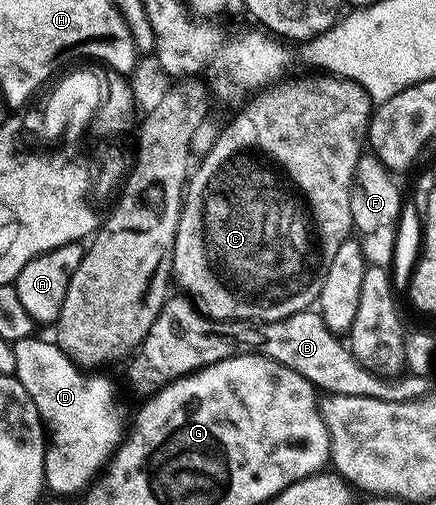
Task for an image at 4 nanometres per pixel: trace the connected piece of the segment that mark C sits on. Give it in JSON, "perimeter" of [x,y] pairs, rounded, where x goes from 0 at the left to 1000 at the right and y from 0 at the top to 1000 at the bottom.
{"perimeter":[[[709,147],[702,158],[677,158],[667,166],[656,162],[638,164],[615,178],[601,180],[583,188],[578,196],[560,208],[562,216],[509,257],[498,269],[498,279],[479,293],[479,303],[461,317],[461,327],[450,327],[447,341],[470,354],[470,374],[461,380],[461,436],[470,442],[470,483],[479,489],[479,515],[489,523],[415,523],[415,519],[399,521],[394,552],[401,556],[417,580],[447,604],[454,618],[463,626],[484,634],[569,634],[573,638],[596,638],[603,634],[647,634],[679,618],[702,616],[711,606],[729,600],[736,576],[741,574],[741,558],[750,550],[750,535],[759,527],[759,519],[768,513],[768,503],[778,495],[778,487],[787,487],[787,479],[803,473],[805,461],[812,457],[810,434],[805,432],[805,376],[810,374],[810,347],[814,345],[814,329],[823,321],[823,313],[833,305],[833,287],[842,277],[842,263],[846,257],[846,236],[853,234],[860,220],[858,200],[849,198],[842,178],[833,178],[833,170],[823,170],[803,158],[789,158],[784,150],[768,150],[761,147]]]}

